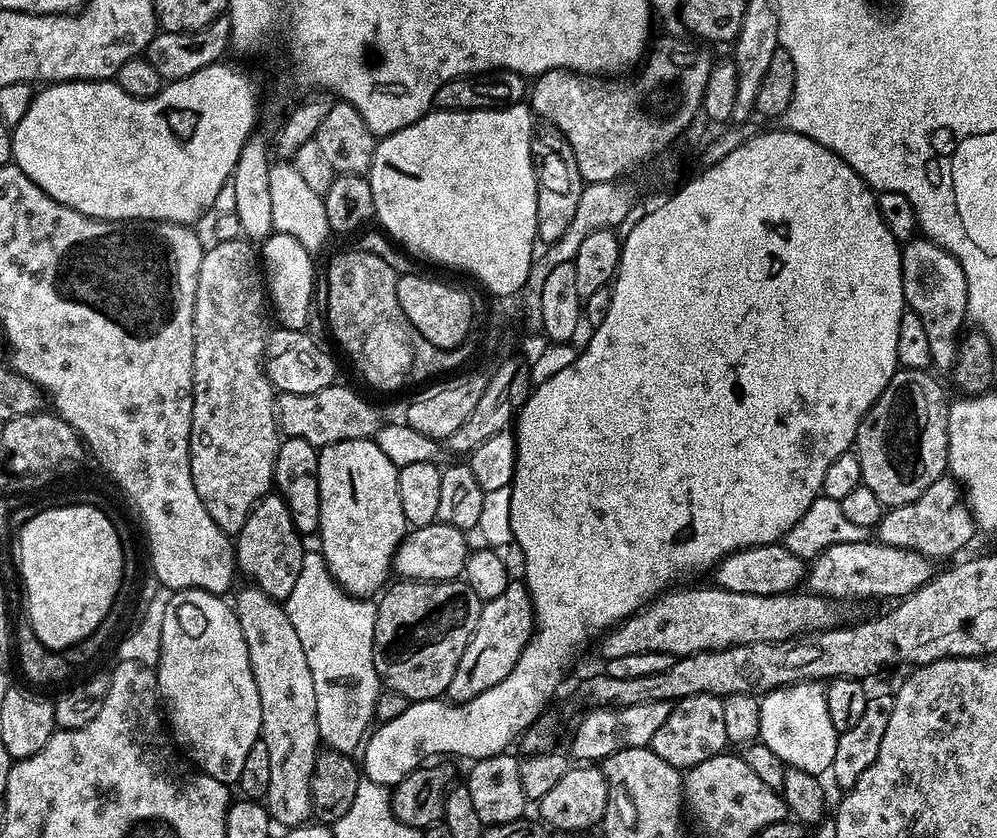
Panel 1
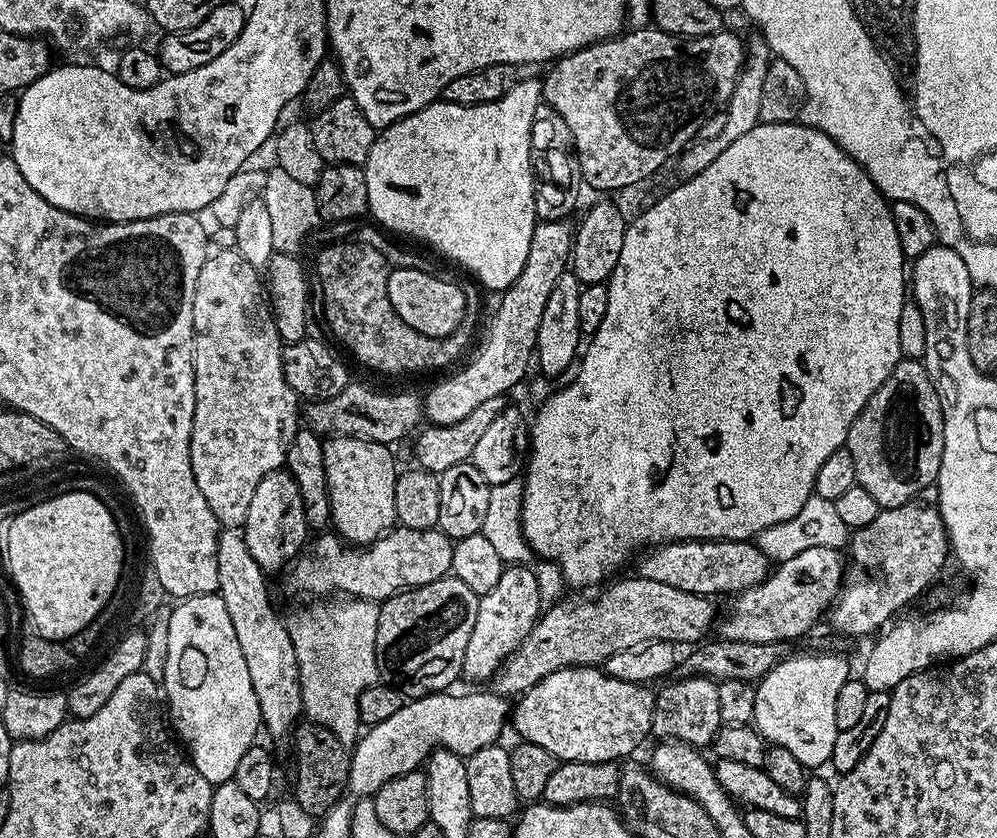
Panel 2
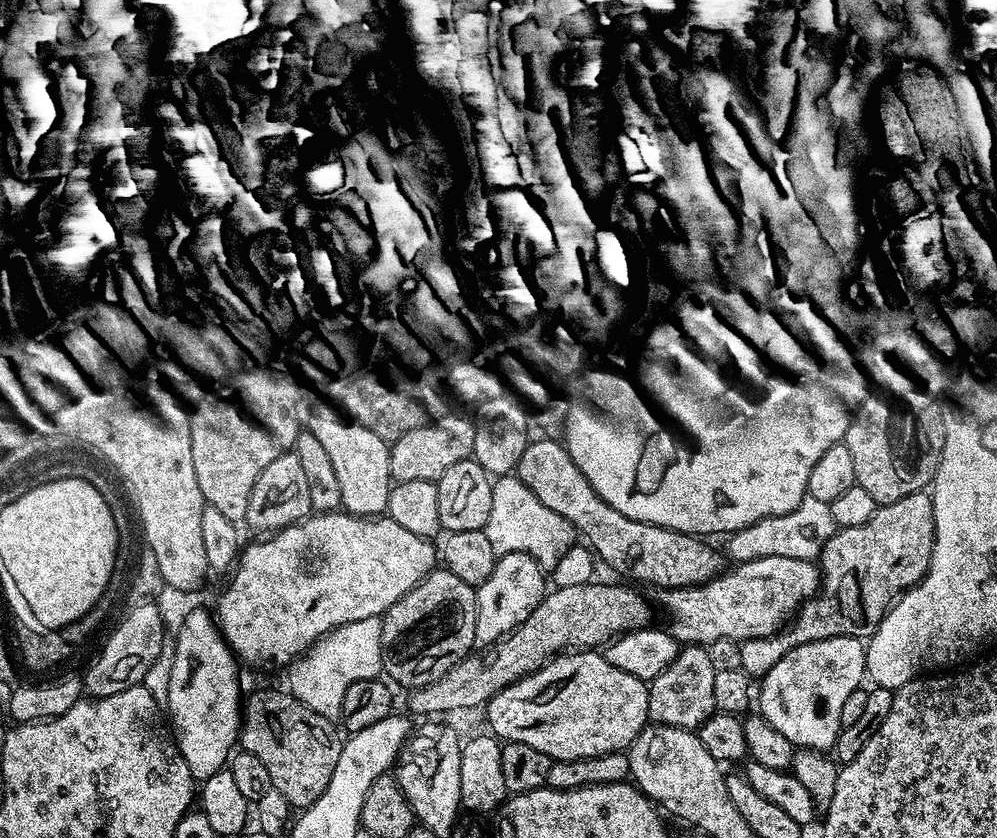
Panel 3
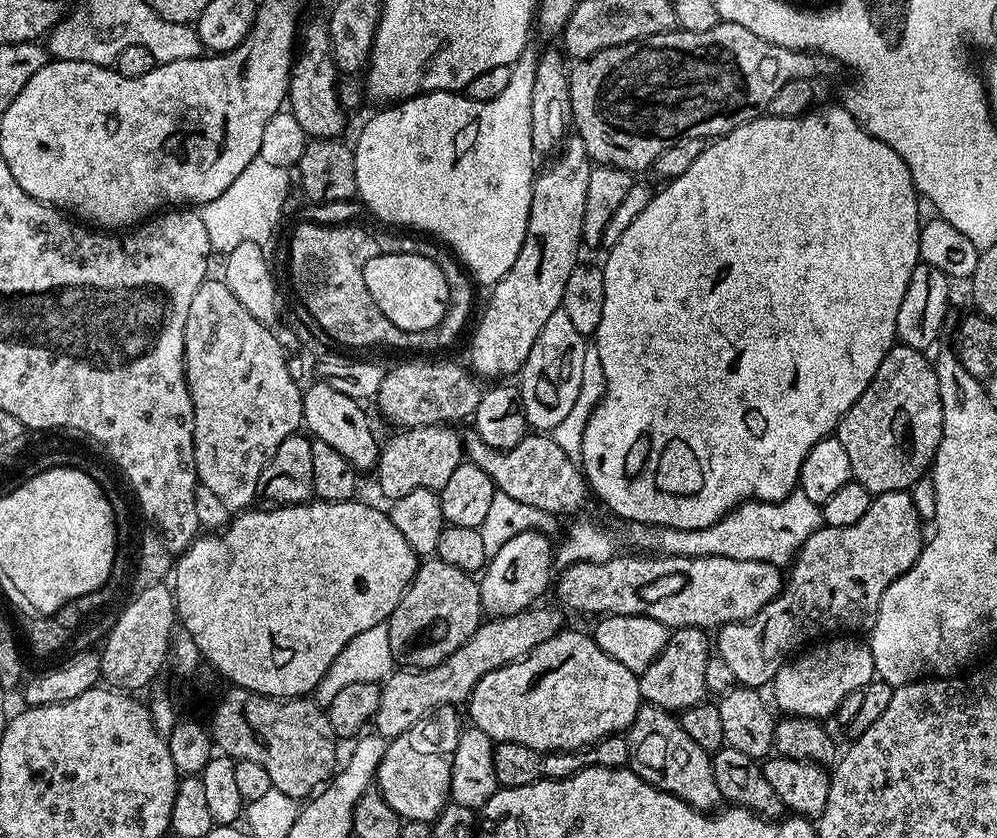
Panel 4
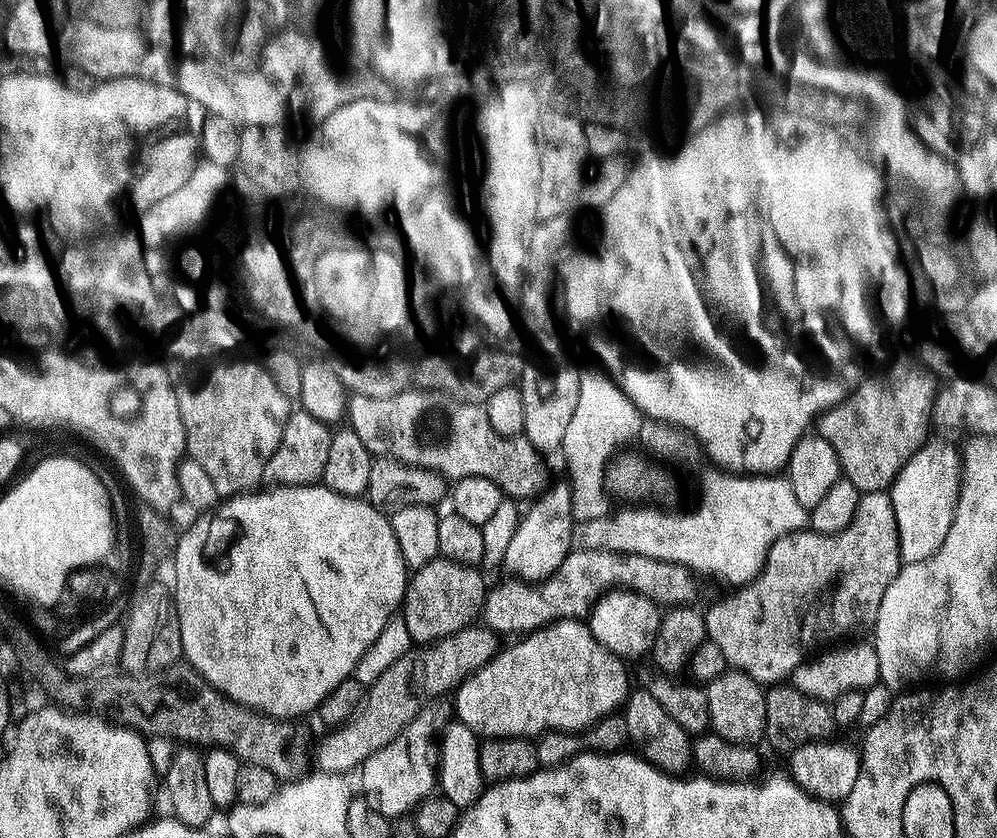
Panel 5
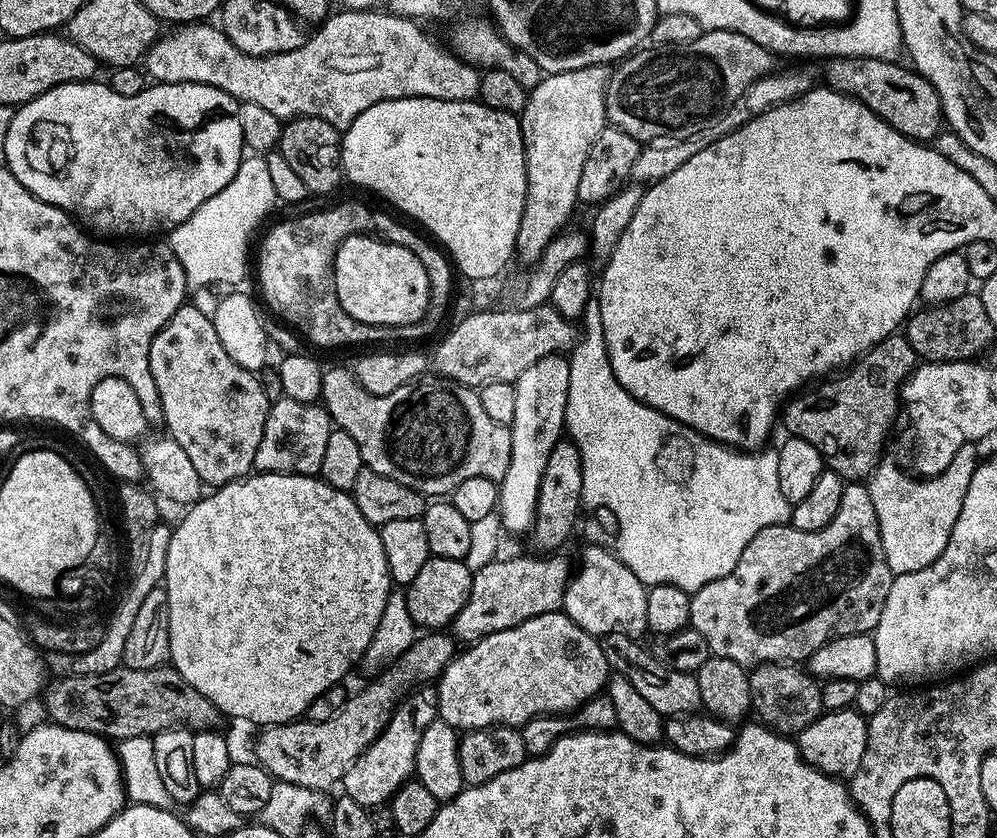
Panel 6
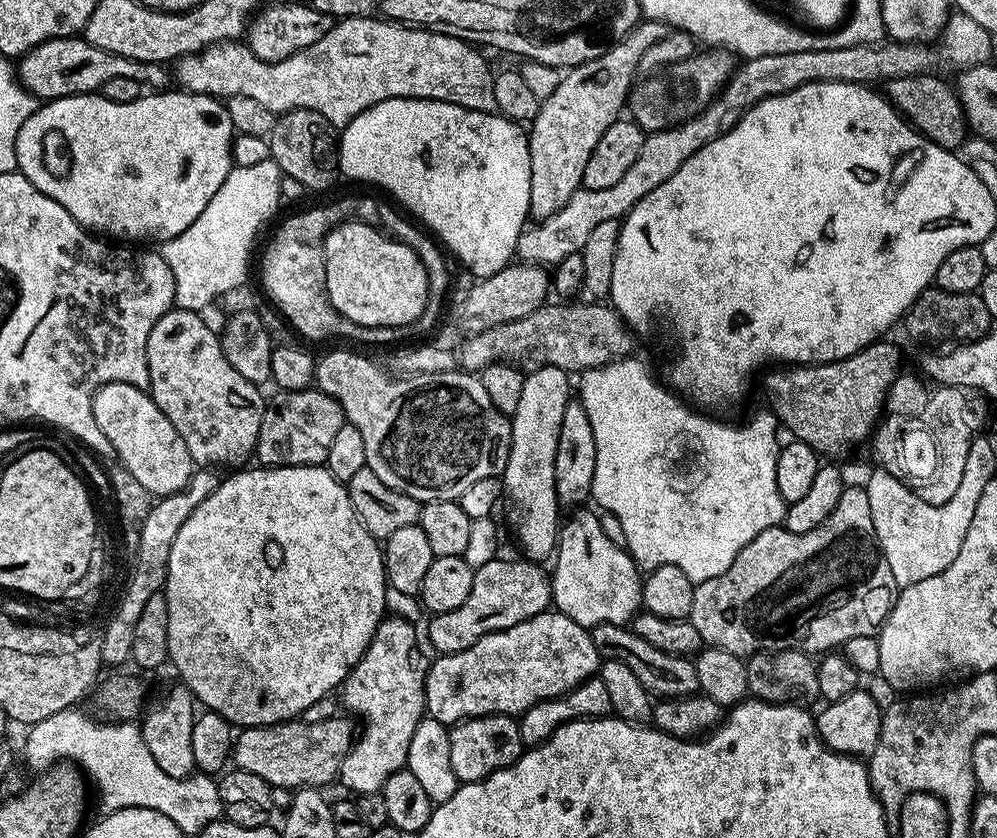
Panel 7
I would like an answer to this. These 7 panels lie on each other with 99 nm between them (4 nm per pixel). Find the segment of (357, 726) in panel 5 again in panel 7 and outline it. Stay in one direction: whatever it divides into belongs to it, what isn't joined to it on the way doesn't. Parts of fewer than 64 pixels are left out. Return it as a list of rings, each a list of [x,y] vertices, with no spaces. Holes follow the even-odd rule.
[[[297,718],[285,720],[283,724],[244,728],[232,745],[231,763],[236,763],[239,771],[258,774],[276,790],[314,788],[335,781],[340,774],[340,763],[354,743],[353,721],[308,719]]]

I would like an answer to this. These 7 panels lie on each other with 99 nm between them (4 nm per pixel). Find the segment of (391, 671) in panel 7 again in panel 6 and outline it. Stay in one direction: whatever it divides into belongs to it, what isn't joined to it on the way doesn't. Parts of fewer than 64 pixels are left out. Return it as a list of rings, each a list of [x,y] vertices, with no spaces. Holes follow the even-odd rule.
[[[421,694],[413,695],[405,699],[392,713],[392,720],[388,723],[383,734],[376,739],[350,766],[350,770],[342,781],[343,791],[363,808],[375,810],[379,804],[387,805],[391,798],[404,784],[413,779],[416,771],[416,755],[418,754],[418,742],[430,726],[432,720],[437,719],[438,708]]]

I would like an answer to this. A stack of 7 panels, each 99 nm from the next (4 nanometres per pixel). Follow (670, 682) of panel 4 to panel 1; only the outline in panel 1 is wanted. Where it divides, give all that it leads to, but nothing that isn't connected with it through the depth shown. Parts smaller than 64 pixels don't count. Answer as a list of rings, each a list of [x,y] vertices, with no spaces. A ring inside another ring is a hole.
[[[694,694],[690,698],[682,698],[673,703],[670,718],[658,726],[650,745],[652,752],[670,762],[670,766],[687,770],[698,766],[698,762],[706,762],[706,758],[721,755],[729,747],[726,738],[726,726],[722,706],[723,699],[710,694]]]

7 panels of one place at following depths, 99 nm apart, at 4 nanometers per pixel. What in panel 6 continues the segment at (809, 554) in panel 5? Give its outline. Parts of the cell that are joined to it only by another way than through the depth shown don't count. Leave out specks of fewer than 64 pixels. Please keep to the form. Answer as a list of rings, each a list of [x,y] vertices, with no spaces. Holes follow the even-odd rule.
[[[848,482],[838,514],[822,530],[807,532],[786,523],[766,526],[766,530],[754,534],[730,574],[691,593],[690,624],[706,638],[711,655],[731,658],[745,666],[804,662],[834,638],[875,633],[892,578],[869,489],[863,483]]]

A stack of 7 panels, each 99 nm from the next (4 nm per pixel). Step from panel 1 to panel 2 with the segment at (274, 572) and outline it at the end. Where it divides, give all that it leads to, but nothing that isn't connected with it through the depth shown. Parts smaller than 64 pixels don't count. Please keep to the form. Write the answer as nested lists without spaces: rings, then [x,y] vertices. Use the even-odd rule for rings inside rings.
[[[287,470],[266,474],[262,482],[258,482],[250,510],[246,510],[242,531],[254,562],[258,562],[266,574],[283,573],[309,543],[310,529],[306,522],[306,510],[302,510],[302,494],[298,494],[298,482],[294,482]]]

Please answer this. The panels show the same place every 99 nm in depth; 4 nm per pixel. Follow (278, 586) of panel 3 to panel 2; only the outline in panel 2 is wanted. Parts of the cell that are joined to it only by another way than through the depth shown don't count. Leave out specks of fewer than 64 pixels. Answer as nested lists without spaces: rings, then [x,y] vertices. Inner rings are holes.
[[[396,526],[367,547],[353,546],[332,530],[317,536],[320,537],[317,540],[315,537],[301,551],[287,573],[289,586],[312,596],[308,598],[328,598],[336,593],[358,600],[383,602],[397,592],[440,580],[452,570],[454,542],[439,527],[414,530]]]

